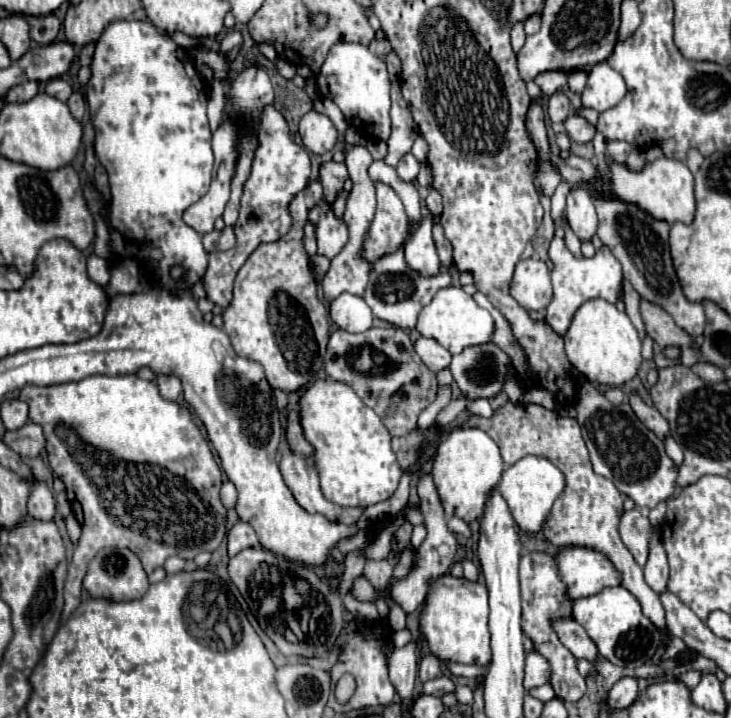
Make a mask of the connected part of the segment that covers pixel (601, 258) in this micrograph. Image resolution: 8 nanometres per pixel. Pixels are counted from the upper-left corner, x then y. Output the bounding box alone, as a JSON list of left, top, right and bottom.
[546,237,622,335]

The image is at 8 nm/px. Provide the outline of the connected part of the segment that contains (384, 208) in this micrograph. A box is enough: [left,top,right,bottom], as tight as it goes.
[364,183,408,261]

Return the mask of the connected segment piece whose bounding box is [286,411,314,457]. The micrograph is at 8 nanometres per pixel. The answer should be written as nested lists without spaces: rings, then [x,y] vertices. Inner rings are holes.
[[[290,411],[288,413],[288,429],[286,429],[286,439],[288,445],[294,453],[310,457],[314,453],[314,447],[306,441],[304,433],[302,433],[302,425],[300,425],[300,413],[298,411]]]

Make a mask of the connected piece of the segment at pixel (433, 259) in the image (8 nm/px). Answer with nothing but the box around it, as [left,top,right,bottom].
[404,200,440,277]

